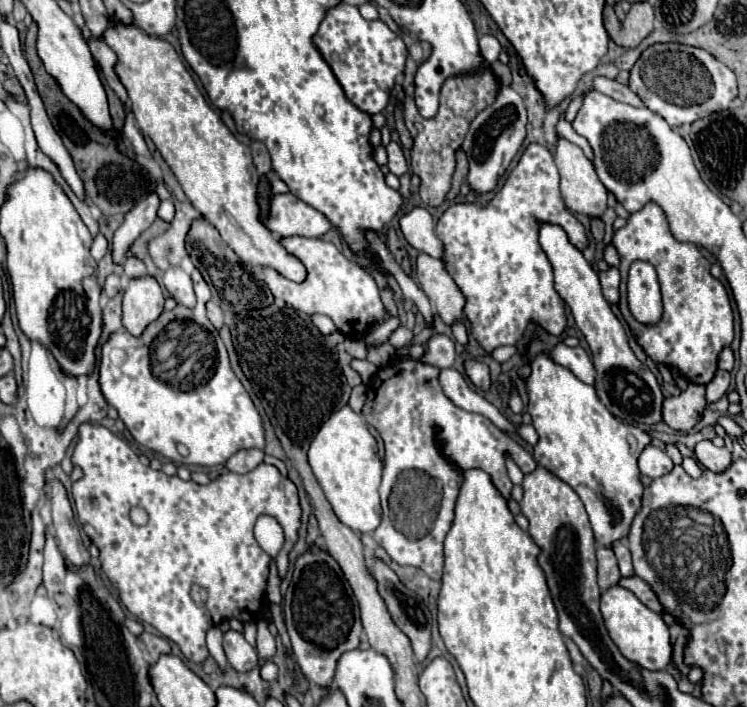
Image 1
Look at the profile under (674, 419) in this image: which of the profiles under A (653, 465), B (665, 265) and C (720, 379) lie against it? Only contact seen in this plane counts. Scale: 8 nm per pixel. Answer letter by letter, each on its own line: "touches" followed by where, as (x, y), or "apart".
A: apart
B: touches (696, 383)
C: touches (704, 396)

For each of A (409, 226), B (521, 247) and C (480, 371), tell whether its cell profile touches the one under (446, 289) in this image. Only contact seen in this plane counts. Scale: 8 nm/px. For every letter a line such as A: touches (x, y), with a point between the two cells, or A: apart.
A: touches (430, 255)
B: touches (456, 286)
C: apart

